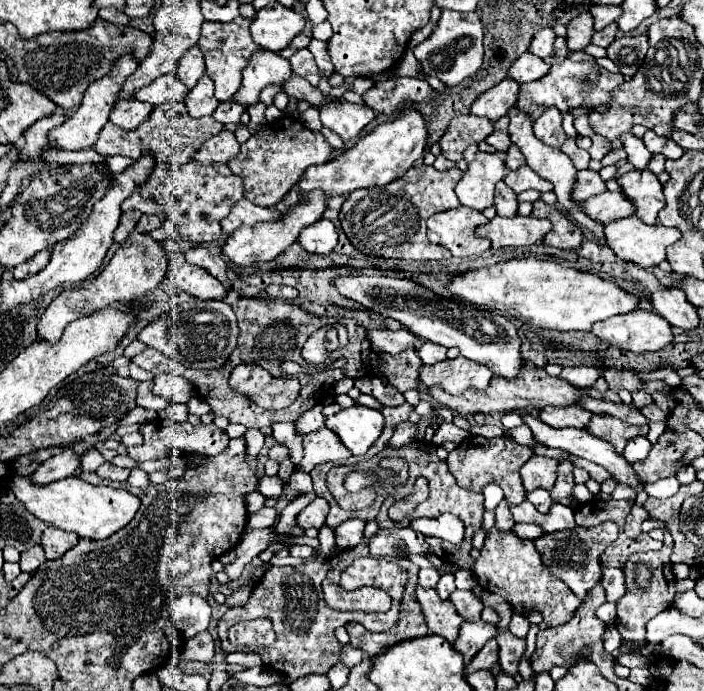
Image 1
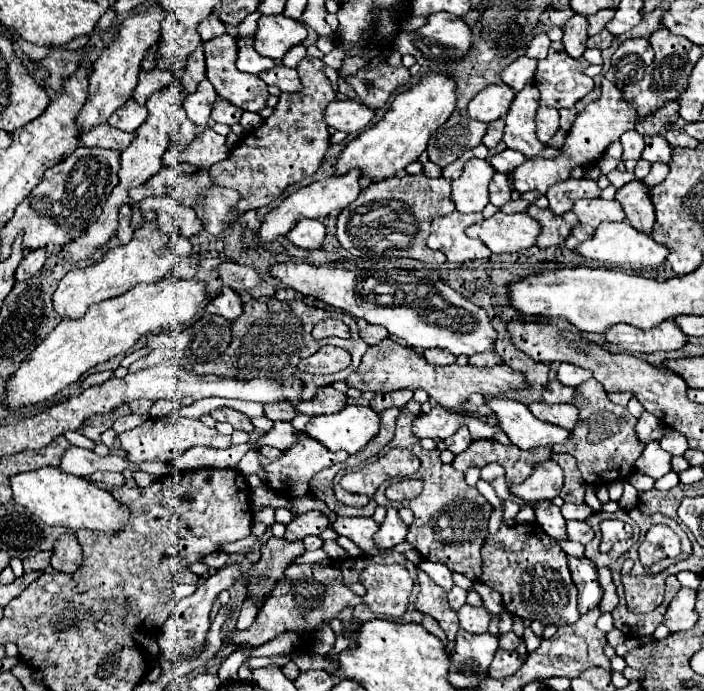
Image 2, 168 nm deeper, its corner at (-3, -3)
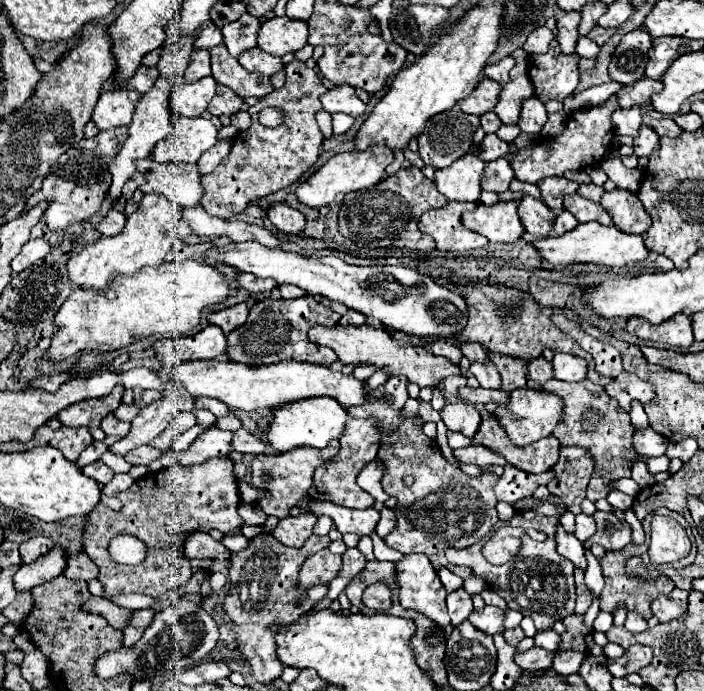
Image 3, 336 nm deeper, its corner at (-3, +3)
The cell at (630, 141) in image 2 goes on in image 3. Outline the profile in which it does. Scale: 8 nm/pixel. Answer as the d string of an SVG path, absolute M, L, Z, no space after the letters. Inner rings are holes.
M636 105L630 109L616 109L616 113L612 113L612 123L620 135L636 137L642 125L642 109Z

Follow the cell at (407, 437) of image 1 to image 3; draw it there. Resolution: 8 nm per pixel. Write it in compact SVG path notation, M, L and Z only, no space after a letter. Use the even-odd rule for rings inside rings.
M448 403L440 415L450 431L464 433L466 437L474 437L480 427L480 411L470 403Z

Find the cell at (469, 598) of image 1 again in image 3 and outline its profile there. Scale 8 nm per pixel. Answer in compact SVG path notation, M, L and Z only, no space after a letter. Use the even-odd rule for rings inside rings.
M488 605L482 611L474 611L468 619L476 629L480 629L488 635L504 633L504 611L498 609L498 607Z

